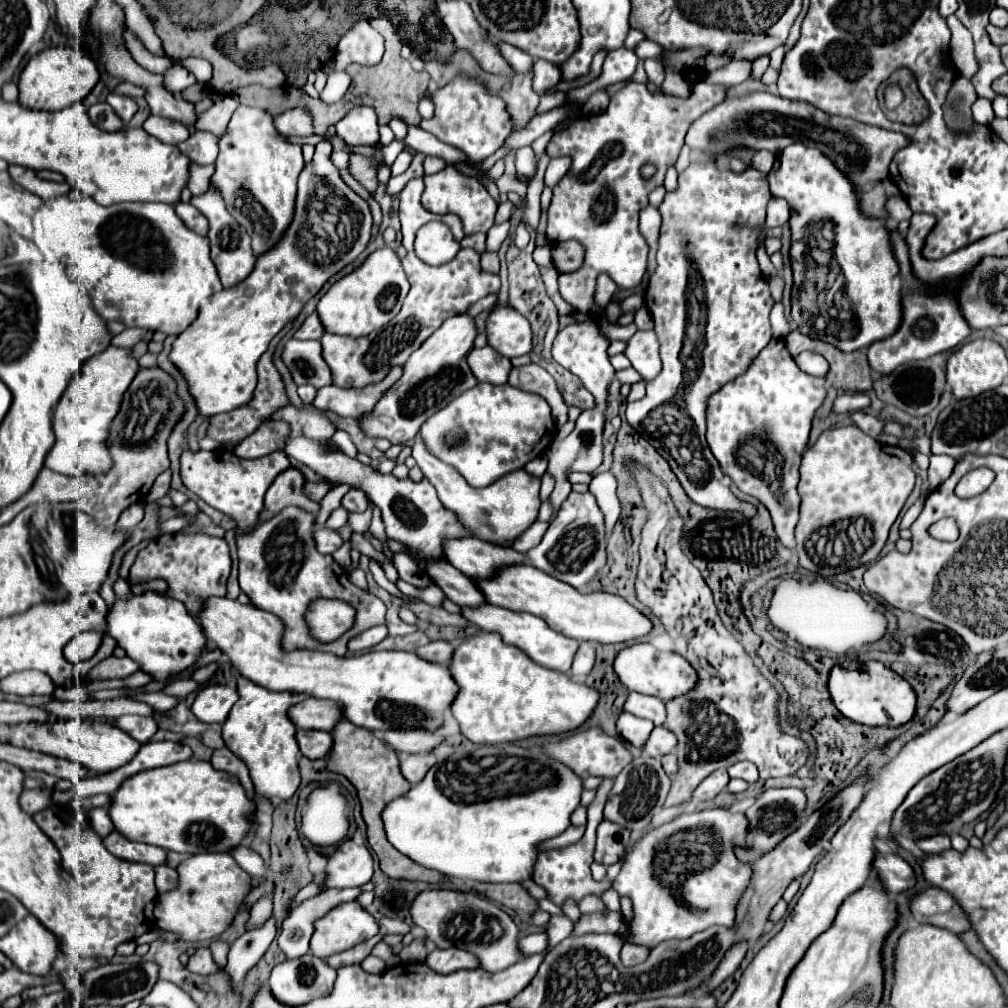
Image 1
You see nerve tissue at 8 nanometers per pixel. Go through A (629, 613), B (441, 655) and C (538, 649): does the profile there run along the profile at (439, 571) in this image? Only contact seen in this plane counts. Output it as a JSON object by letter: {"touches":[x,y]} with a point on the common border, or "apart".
{"A":{"touches":[481,591]},"B":"apart","C":{"touches":[474,607]}}

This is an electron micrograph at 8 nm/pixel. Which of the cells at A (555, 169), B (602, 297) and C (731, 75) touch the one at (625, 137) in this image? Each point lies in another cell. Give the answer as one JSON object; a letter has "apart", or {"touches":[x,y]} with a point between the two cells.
{"A":{"touches":[569,168]},"B":{"touches":[596,284]},"C":{"touches":[712,83]}}

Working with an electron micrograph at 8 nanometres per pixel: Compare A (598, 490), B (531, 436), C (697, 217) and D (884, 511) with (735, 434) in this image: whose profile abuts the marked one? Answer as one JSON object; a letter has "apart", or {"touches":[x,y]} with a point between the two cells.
{"A":"apart","B":"apart","C":{"touches":[712,394]},"D":{"touches":[799,500]}}

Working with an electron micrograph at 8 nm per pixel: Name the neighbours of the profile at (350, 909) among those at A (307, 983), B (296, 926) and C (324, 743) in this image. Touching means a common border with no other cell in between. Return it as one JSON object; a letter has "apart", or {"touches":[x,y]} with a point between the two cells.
{"A":{"touches":[317,956]},"B":{"touches":[323,915]},"C":"apart"}

